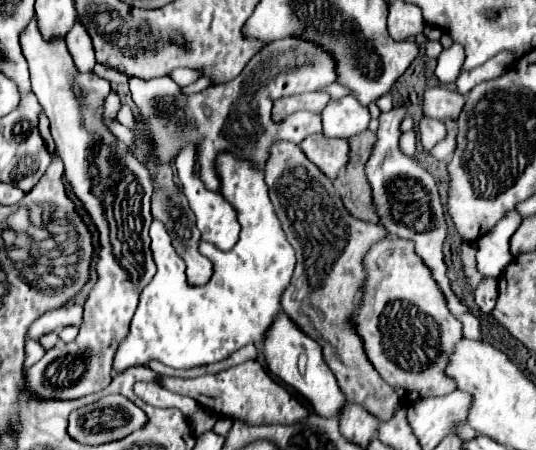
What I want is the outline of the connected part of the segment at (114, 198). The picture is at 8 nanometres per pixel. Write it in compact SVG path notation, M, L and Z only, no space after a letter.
M35 18L21 34L21 48L29 62L33 92L51 122L51 134L57 146L55 152L65 164L65 180L99 232L99 250L95 252L97 282L85 300L81 330L71 344L59 344L47 350L45 356L27 370L23 390L39 400L75 400L99 392L111 382L113 354L129 332L129 322L135 314L141 290L155 276L155 262L149 250L153 184L143 162L129 152L119 154L115 150L113 166L121 166L119 172L115 170L115 176L131 176L131 180L107 180L105 188L95 186L89 158L95 148L99 152L101 144L113 148L113 138L109 138L109 134L99 136L101 112L97 112L99 108L93 108L101 106L101 98L109 94L109 82L93 72L77 72L65 42L45 42L37 30Z

